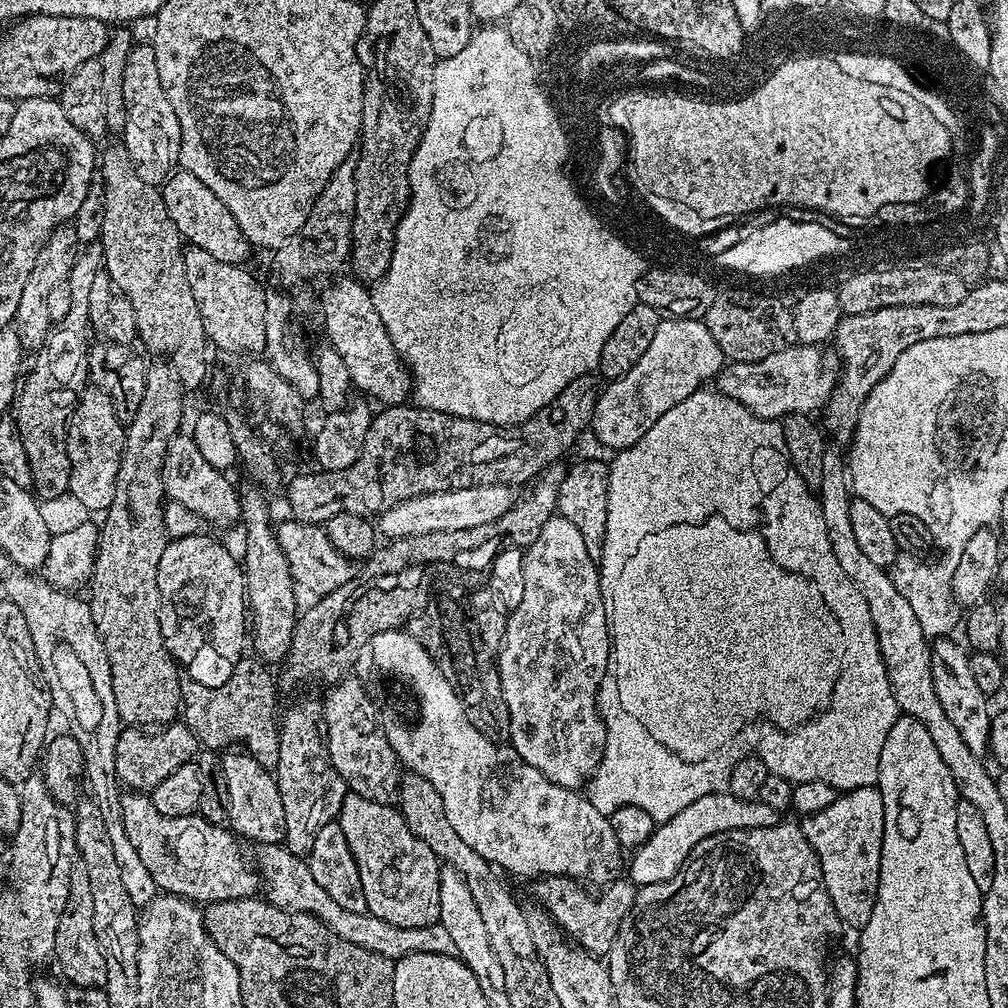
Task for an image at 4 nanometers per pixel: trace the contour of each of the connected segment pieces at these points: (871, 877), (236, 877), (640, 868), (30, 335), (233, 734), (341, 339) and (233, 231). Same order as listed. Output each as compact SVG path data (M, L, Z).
M879 787L856 788L837 795L836 800L826 810L807 817L802 827L810 846L818 854L822 866L824 888L834 902L834 910L845 925L853 924L856 930L870 922L874 902L878 898L878 878L882 866L882 842L884 841L884 807Z
M125 791L121 798L123 825L131 845L138 850L143 865L154 878L157 889L170 896L182 896L186 900L199 902L207 906L217 904L219 900L237 900L247 896L255 897L261 891L262 881L260 873L244 857L240 849L241 841L235 832L227 827L212 824L198 814L191 816L167 816L154 806L151 795L144 792Z
M729 790L706 794L685 806L678 814L674 815L664 824L655 827L650 838L635 849L633 860L630 864L629 879L633 884L644 887L654 885L673 877L677 870L684 865L689 857L690 850L702 842L702 838L710 838L714 834L722 834L730 830L742 830L743 828L765 828L781 823L781 813L774 806L768 806L759 798L743 800L736 797Z
M61 226L53 230L48 241L42 246L38 258L34 262L34 270L30 270L30 278L26 278L26 287L22 289L22 298L18 301L18 310L14 321L15 327L20 334L21 345L28 350L38 350L44 344L44 339L52 331L54 322L50 318L50 310L47 308L50 303L50 294L58 285L65 283L72 275L72 267L76 265L78 259L78 241L76 239L76 229L72 226Z
M242 658L237 664L234 664L234 674L230 674L230 678L226 682L222 682L222 686L202 686L202 682L194 682L193 680L184 678L180 681L180 698L182 701L182 720L188 725L188 728L196 736L197 741L205 749L208 750L228 750L233 746L239 746L243 751L248 752L255 760L261 764L263 768L274 770L278 766L278 746L280 745L280 729L278 727L278 712L276 716L276 680L272 677L273 670L264 660L260 658Z
M332 280L335 288L328 292L328 305L322 316L327 343L335 348L342 362L346 362L346 370L350 370L352 383L359 391L361 388L369 392L384 406L403 404L414 388L412 373L394 350L394 342L390 342L390 334L386 334L382 318L378 318L378 310L372 304L372 292L356 280Z
M177 170L164 181L162 185L166 210L170 210L170 218L174 218L174 226L178 226L181 237L188 244L198 246L206 250L206 254L218 258L218 262L230 262L231 264L243 265L244 259L251 252L254 246L242 234L234 214L226 210L226 202L206 186L199 178L194 178L194 174Z

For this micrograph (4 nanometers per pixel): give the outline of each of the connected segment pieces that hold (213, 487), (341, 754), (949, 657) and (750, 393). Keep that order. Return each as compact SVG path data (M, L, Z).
M177 434L173 436L172 443L168 445L168 456L164 459L164 491L171 503L186 506L186 510L190 510L204 522L210 520L214 524L237 523L240 520L238 488L236 492L235 486L224 476L227 475L221 469L210 466L210 462L206 462L206 458L202 458L202 453L193 442L191 435Z
M344 680L329 690L322 703L322 727L328 738L330 762L343 778L345 789L362 798L370 798L370 802L395 805L400 794L402 765L380 727L376 702L366 684L360 680Z
M939 638L931 641L932 673L934 674L934 690L938 693L938 702L942 702L942 710L946 710L946 718L954 722L958 734L962 734L962 742L974 750L974 754L983 757L989 751L993 739L993 713L988 710L989 697L978 690L975 679L970 674L969 653L963 643L955 644L952 638Z
M800 344L778 350L753 364L729 363L720 370L718 390L764 420L780 420L790 414L819 413L838 388L837 357L827 356L824 351L820 346Z

